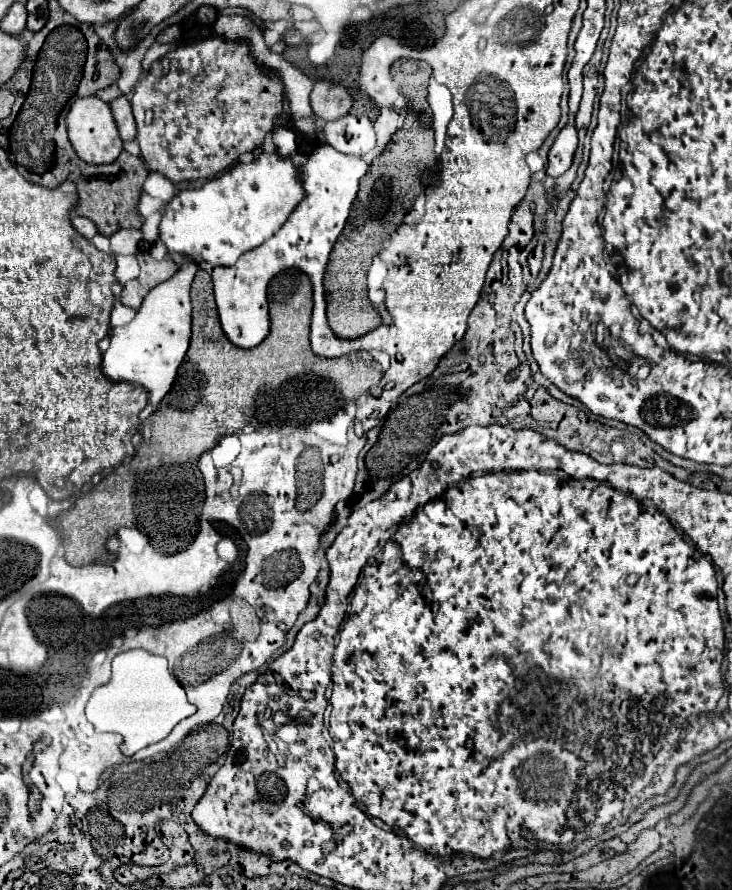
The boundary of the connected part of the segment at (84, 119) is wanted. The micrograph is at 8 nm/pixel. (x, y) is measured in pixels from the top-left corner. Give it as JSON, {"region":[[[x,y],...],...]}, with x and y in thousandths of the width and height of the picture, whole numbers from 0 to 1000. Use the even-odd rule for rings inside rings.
{"region":[[[120,108],[120,110],[104,112],[93,126],[90,139],[93,139],[96,160],[115,182],[120,182],[120,184],[150,184],[167,171],[167,157],[161,153],[150,117],[137,112],[134,108]]]}

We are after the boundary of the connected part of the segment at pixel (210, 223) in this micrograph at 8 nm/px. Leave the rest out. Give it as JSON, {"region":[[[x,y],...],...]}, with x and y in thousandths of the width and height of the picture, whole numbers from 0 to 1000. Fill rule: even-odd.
{"region":[[[377,171],[355,173],[350,180],[306,193],[301,200],[292,200],[276,209],[276,213],[249,213],[227,231],[219,249],[219,270],[230,283],[246,283],[262,288],[265,294],[287,294],[298,299],[317,299],[322,290],[333,283],[355,276],[361,270],[374,265],[385,252],[393,247],[404,229],[415,222],[410,193],[399,187],[396,178],[380,178]]]}

